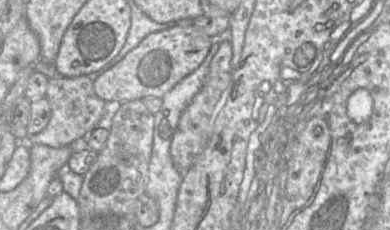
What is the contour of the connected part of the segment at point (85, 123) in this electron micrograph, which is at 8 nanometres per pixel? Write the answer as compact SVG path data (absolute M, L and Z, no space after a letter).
M79 76L79 77L73 77L73 78L54 77L54 78L49 79L48 84L47 84L45 98L48 100L49 105L51 107L50 121L49 121L48 125L45 127L45 129L43 129L41 132L34 134L34 135L30 135L29 137L27 137L27 140L25 142L20 141L20 143L26 143L30 147L33 145L36 145L36 144L42 144L42 145L47 145L47 146L50 146L53 148L61 148L64 146L71 145L73 142L75 142L79 139L85 138L88 134L90 134L98 126L98 124L103 119L103 117L105 116L106 113L113 113L121 104L121 103L106 103L104 100L102 100L100 97L98 97L94 91L94 85L93 85L94 77L95 76Z

